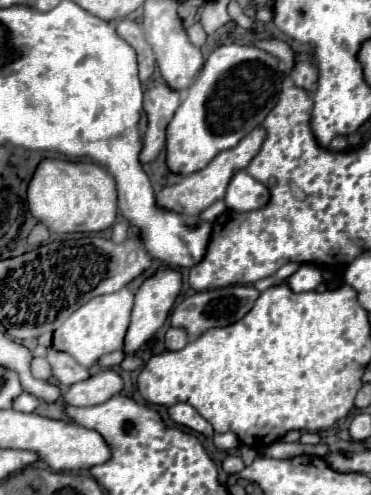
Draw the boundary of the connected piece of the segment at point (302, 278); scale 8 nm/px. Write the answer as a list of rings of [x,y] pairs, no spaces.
[[[301,265],[291,277],[287,277],[283,283],[293,291],[293,293],[301,293],[301,291],[313,291],[319,283],[323,281],[323,275],[317,267],[313,265]]]

